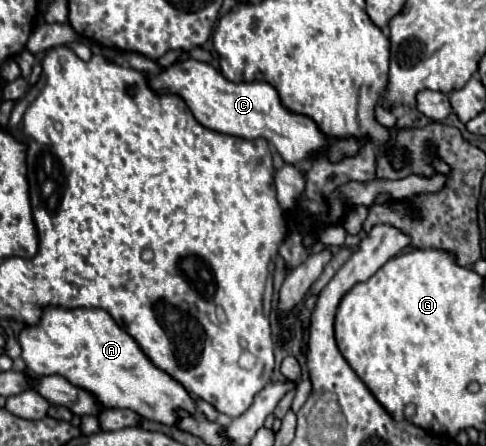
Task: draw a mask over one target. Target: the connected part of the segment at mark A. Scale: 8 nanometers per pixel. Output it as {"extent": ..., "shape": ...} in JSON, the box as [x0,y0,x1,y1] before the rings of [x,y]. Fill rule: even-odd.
{"extent":[19,309,197,427],"shape":[[[45,309],[37,327],[21,331],[19,343],[25,365],[33,375],[63,375],[107,409],[131,409],[167,427],[177,427],[179,411],[197,413],[197,403],[189,391],[155,367],[137,341],[103,309]]]}

